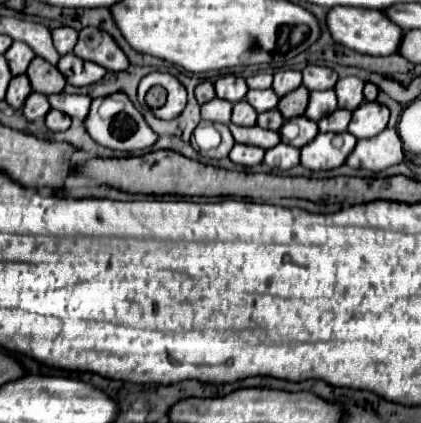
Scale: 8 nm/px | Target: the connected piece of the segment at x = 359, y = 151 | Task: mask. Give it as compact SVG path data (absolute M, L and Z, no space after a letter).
M384 129L378 137L360 139L356 143L356 149L348 155L346 165L378 173L386 167L402 163L402 159L404 159L404 149L396 129Z

